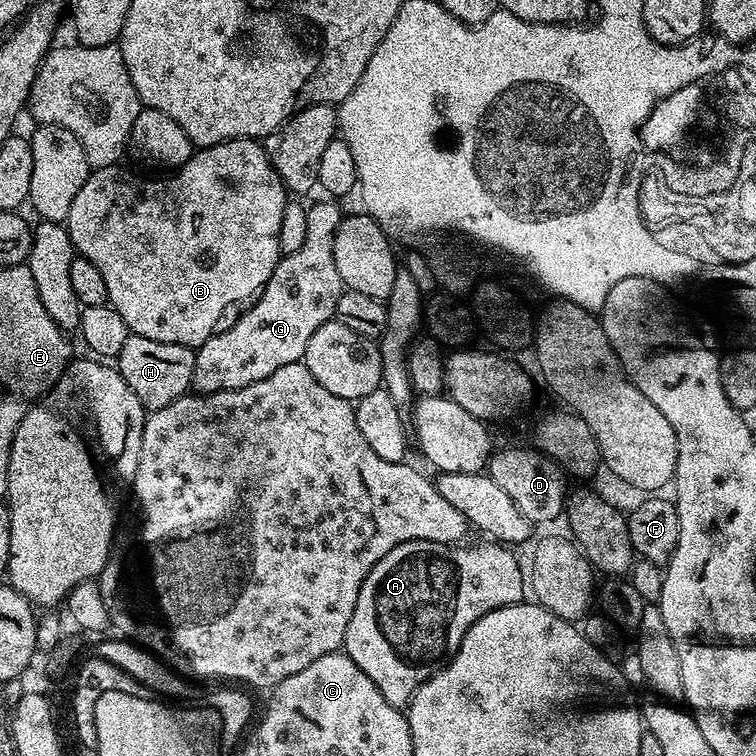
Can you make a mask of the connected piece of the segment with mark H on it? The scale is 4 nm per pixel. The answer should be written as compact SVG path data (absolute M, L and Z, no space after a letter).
M129 334L126 346L122 346L114 364L120 369L126 386L130 386L134 394L138 394L138 402L142 402L144 409L148 412L157 412L162 410L162 406L170 406L170 402L174 402L192 388L195 361L195 351L186 346L170 342L154 342L154 338Z

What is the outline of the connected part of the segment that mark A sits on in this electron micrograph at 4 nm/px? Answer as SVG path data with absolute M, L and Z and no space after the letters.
M429 540L402 542L379 560L370 570L362 590L358 590L358 602L354 614L350 614L350 626L346 626L343 651L382 690L382 698L390 706L403 709L435 672L462 646L462 638L490 610L519 604L526 596L526 572L520 569L511 547L499 542L483 542L473 548L454 544L439 544Z

